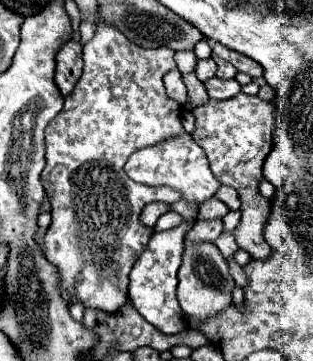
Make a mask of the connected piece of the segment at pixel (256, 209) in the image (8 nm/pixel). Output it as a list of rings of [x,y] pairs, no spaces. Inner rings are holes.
[[[239,92],[229,100],[209,100],[193,110],[195,116],[195,142],[205,150],[213,176],[237,190],[241,200],[241,220],[233,230],[233,238],[239,248],[247,250],[251,258],[265,260],[271,250],[265,242],[261,228],[265,226],[271,210],[271,202],[261,196],[259,184],[263,180],[263,162],[273,148],[273,128],[275,128],[275,108],[271,102],[259,96],[249,96]]]

